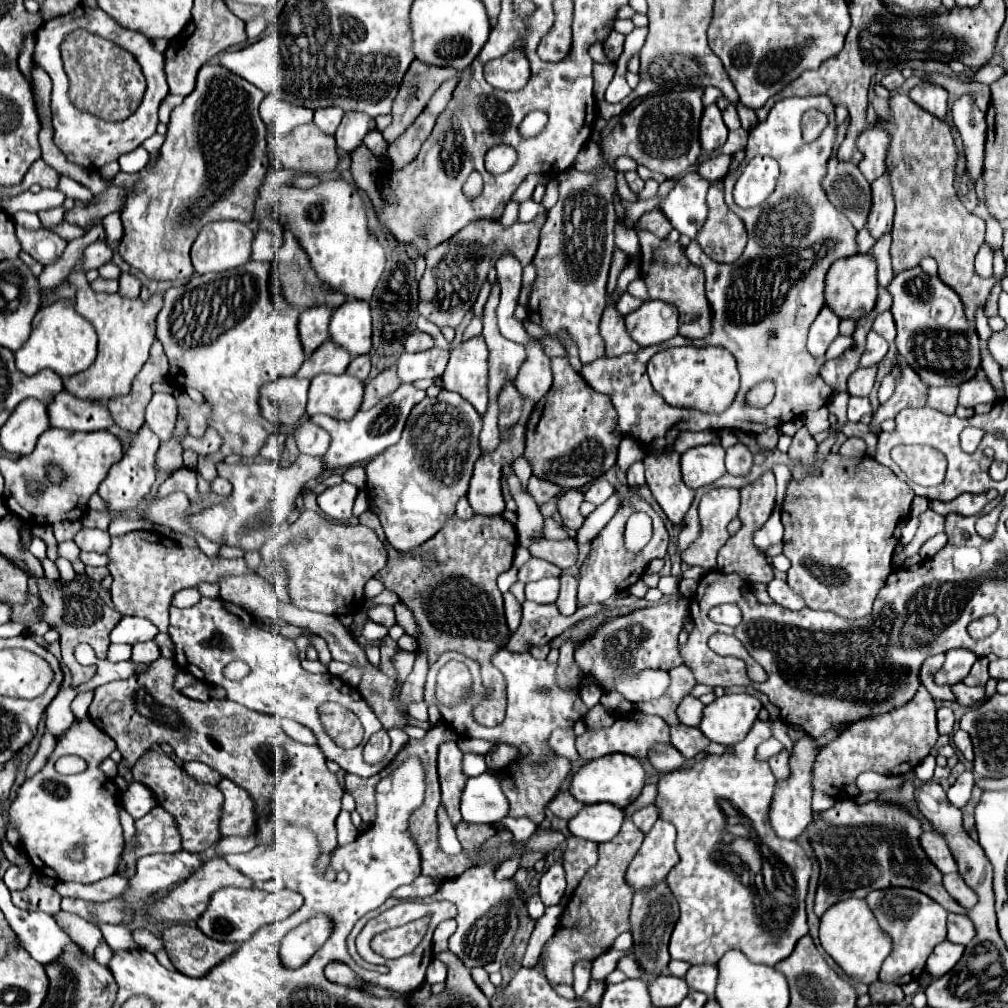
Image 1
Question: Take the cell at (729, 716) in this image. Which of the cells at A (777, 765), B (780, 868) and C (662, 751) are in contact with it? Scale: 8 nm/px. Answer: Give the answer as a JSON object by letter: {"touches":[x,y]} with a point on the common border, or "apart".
{"A":"apart","B":{"touches":[745,736]},"C":"apart"}

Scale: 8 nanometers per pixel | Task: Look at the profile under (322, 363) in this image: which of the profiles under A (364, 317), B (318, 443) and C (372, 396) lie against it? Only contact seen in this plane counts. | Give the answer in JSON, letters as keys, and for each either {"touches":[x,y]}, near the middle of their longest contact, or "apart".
{"A":{"touches":[341,347]},"B":"apart","C":"apart"}

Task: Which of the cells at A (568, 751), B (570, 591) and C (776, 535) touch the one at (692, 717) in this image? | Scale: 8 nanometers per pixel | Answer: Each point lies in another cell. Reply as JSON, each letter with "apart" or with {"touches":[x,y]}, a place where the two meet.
{"A":"apart","B":"apart","C":"apart"}

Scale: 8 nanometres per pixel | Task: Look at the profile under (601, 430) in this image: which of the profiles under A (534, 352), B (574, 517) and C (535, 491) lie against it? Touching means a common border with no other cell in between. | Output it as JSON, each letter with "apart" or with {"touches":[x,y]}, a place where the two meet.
{"A":{"touches":[551,380]},"B":{"touches":[571,488]},"C":{"touches":[548,481]}}

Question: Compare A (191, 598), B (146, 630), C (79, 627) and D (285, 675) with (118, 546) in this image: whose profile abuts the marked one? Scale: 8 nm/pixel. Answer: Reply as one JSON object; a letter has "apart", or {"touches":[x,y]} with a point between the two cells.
{"A":{"touches":[181,590]},"B":{"touches":[144,618]},"C":{"touches":[117,611]},"D":{"touches":[169,619]}}

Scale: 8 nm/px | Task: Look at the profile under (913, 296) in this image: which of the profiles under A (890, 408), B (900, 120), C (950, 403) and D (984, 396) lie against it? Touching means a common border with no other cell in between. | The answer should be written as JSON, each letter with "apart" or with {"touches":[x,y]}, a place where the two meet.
{"A":{"touches":[913,369]},"B":{"touches":[958,298]},"C":{"touches":[943,385]},"D":{"touches":[971,378]}}

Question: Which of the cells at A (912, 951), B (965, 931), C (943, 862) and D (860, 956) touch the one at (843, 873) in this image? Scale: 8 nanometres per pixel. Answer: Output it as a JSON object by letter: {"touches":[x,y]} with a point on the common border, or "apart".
{"A":{"touches":[912,888]},"B":{"touches":[957,912]},"C":{"touches":[927,856]},"D":{"touches":[838,902]}}

